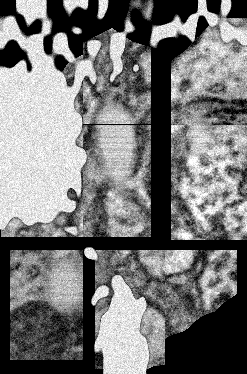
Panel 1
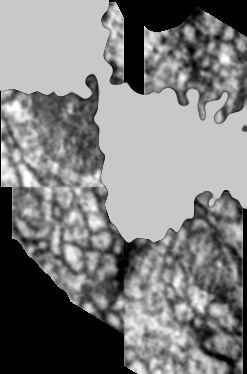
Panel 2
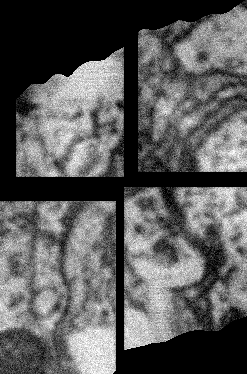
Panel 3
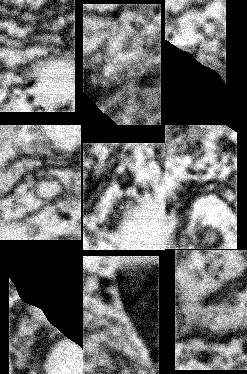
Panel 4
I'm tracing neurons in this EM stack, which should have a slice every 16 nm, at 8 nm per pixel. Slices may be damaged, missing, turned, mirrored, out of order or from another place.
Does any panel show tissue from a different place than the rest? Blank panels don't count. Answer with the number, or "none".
2

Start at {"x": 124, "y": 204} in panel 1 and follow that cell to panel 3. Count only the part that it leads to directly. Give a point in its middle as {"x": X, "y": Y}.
{"x": 157, "y": 253}

